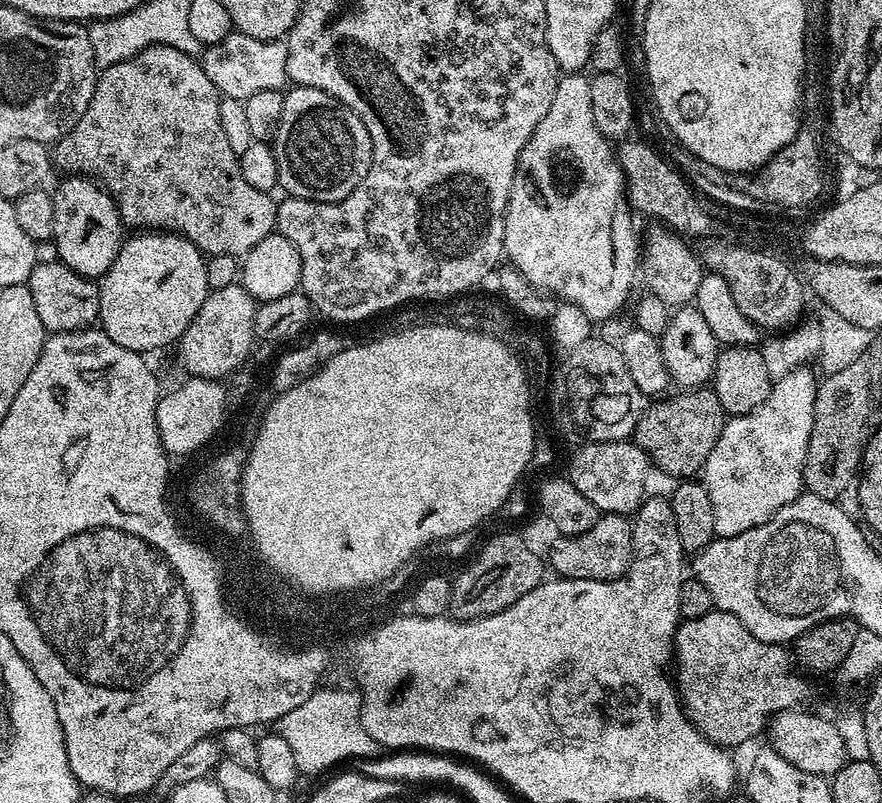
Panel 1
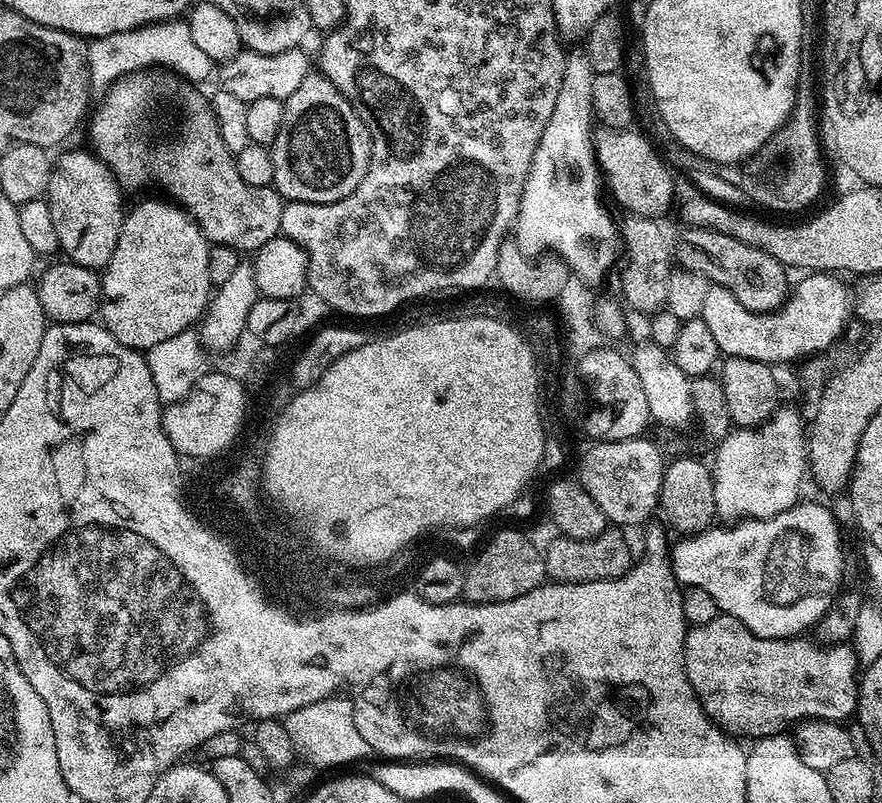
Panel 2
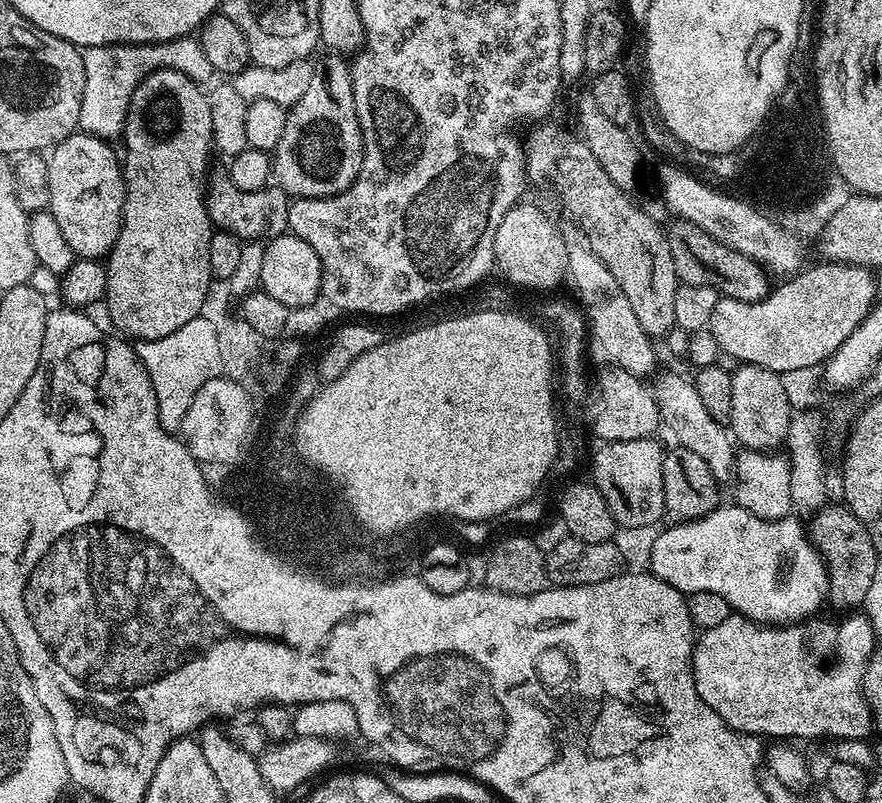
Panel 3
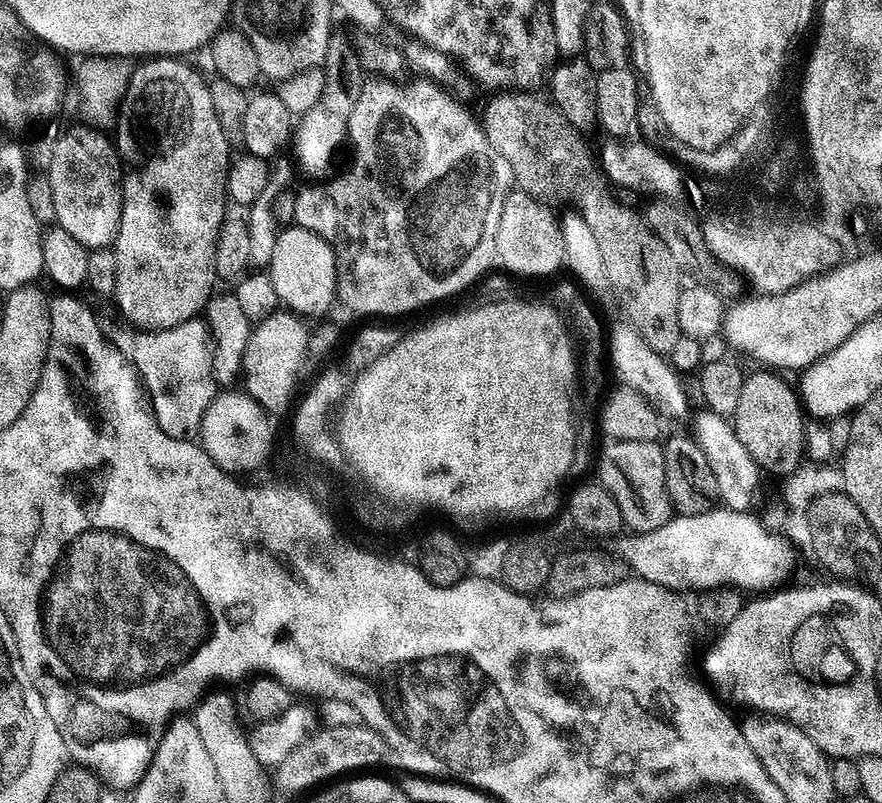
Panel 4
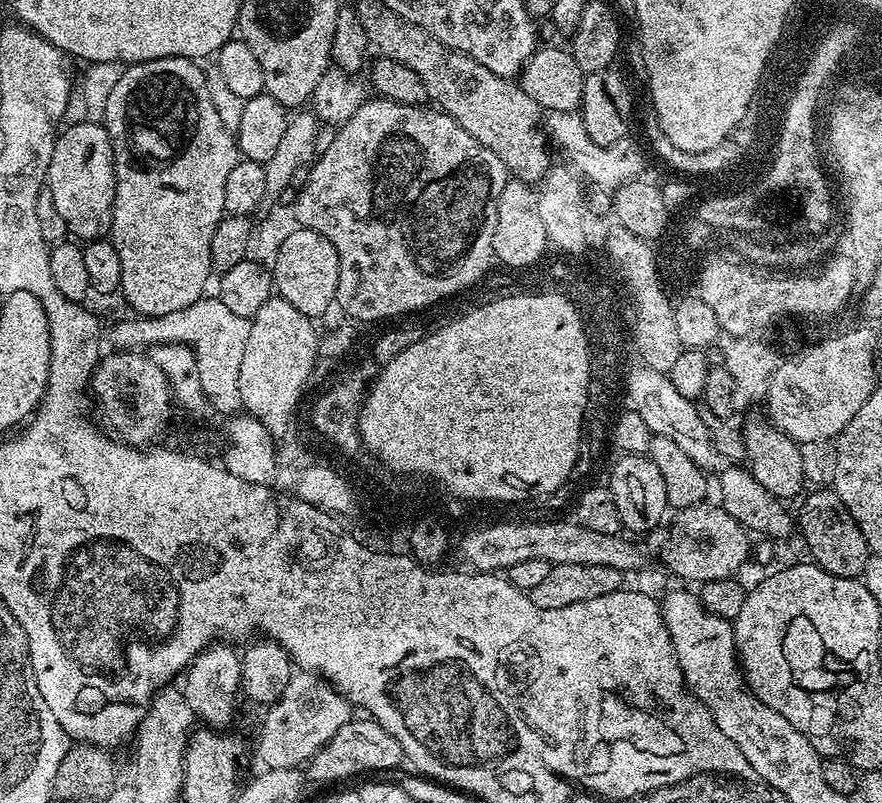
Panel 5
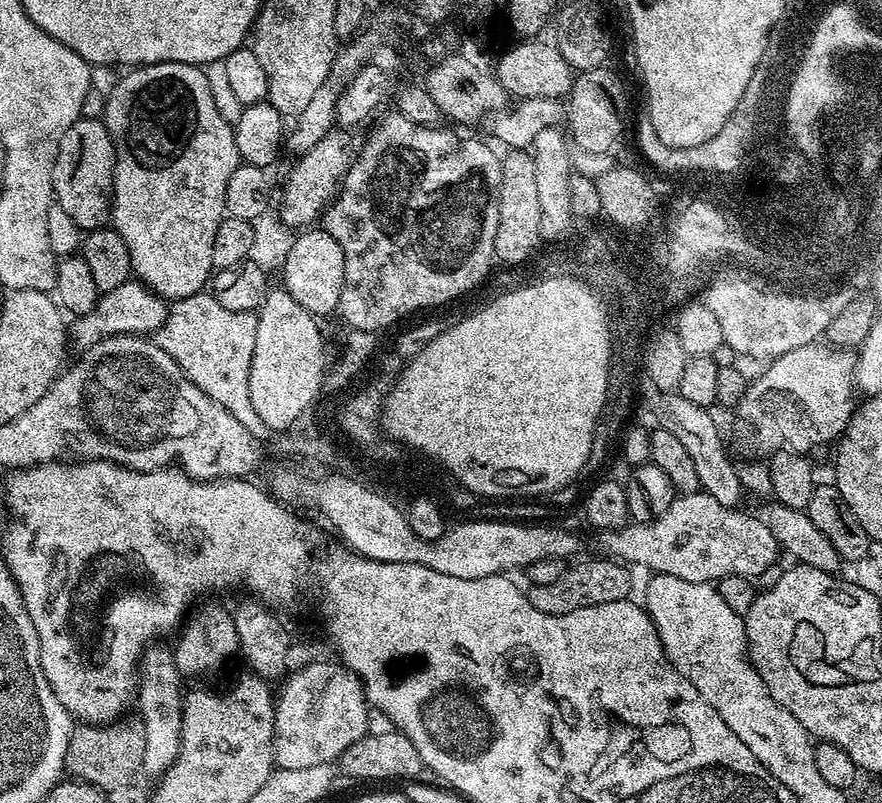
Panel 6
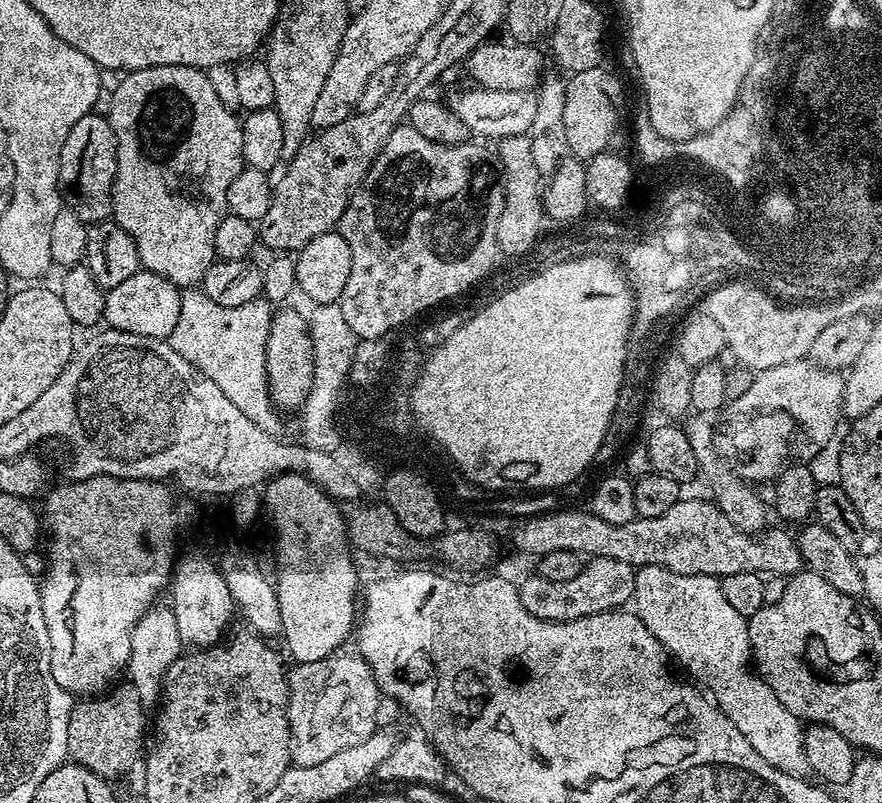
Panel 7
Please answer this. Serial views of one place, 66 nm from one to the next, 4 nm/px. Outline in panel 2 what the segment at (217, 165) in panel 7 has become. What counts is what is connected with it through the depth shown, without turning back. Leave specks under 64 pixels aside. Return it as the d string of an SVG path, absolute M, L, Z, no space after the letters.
M171 199L144 200L127 209L122 230L118 234L118 246L110 254L110 262L100 277L101 302L98 309L108 333L122 346L147 350L191 329L203 317L214 291L210 282L208 249L210 247L195 220Z

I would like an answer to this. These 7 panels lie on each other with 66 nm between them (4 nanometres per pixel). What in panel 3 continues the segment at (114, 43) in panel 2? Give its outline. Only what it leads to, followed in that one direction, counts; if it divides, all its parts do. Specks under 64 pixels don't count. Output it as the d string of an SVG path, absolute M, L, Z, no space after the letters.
M196 38L171 40L165 44L94 46L83 49L83 54L86 86L82 90L82 106L78 106L79 131L109 142L119 141L123 137L130 98L137 86L152 72L163 68L178 70L201 86L207 85L214 76L210 61L206 54L202 54L202 46Z

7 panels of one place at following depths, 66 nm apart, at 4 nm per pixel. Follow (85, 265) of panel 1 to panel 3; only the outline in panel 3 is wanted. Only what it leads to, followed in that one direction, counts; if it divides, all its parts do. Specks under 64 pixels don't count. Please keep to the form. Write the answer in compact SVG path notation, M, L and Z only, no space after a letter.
M79 130L51 149L48 161L50 202L47 211L54 214L70 250L81 260L100 260L118 242L124 221L124 170L121 157L111 143Z

